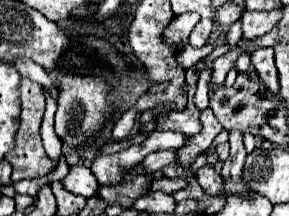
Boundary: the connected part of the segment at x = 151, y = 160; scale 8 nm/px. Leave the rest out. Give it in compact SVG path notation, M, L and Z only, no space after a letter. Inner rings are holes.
M157 151L145 157L145 161L141 165L145 165L145 169L151 167L151 171L161 171L169 165L177 163L177 153L175 151Z

